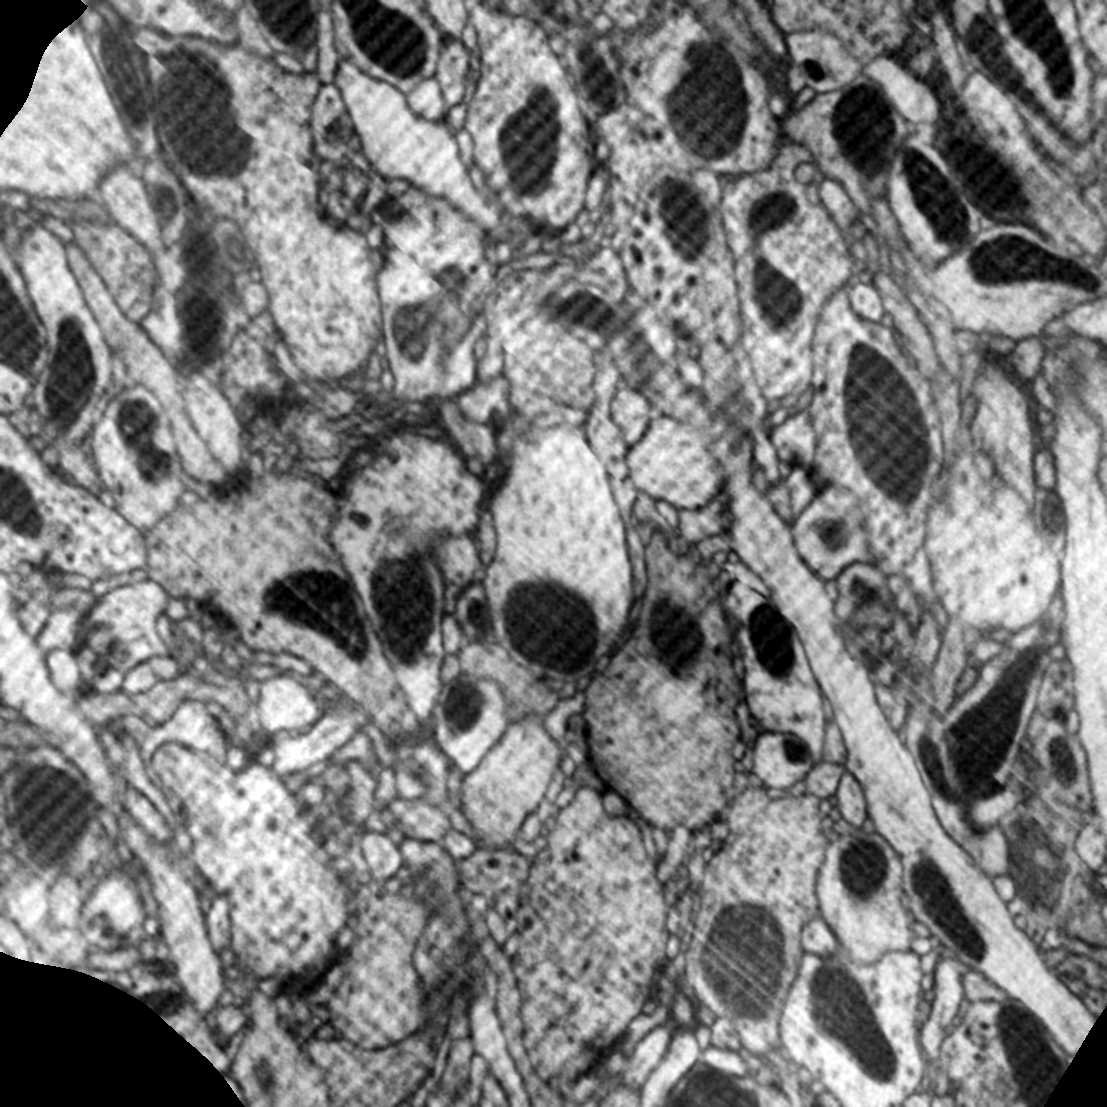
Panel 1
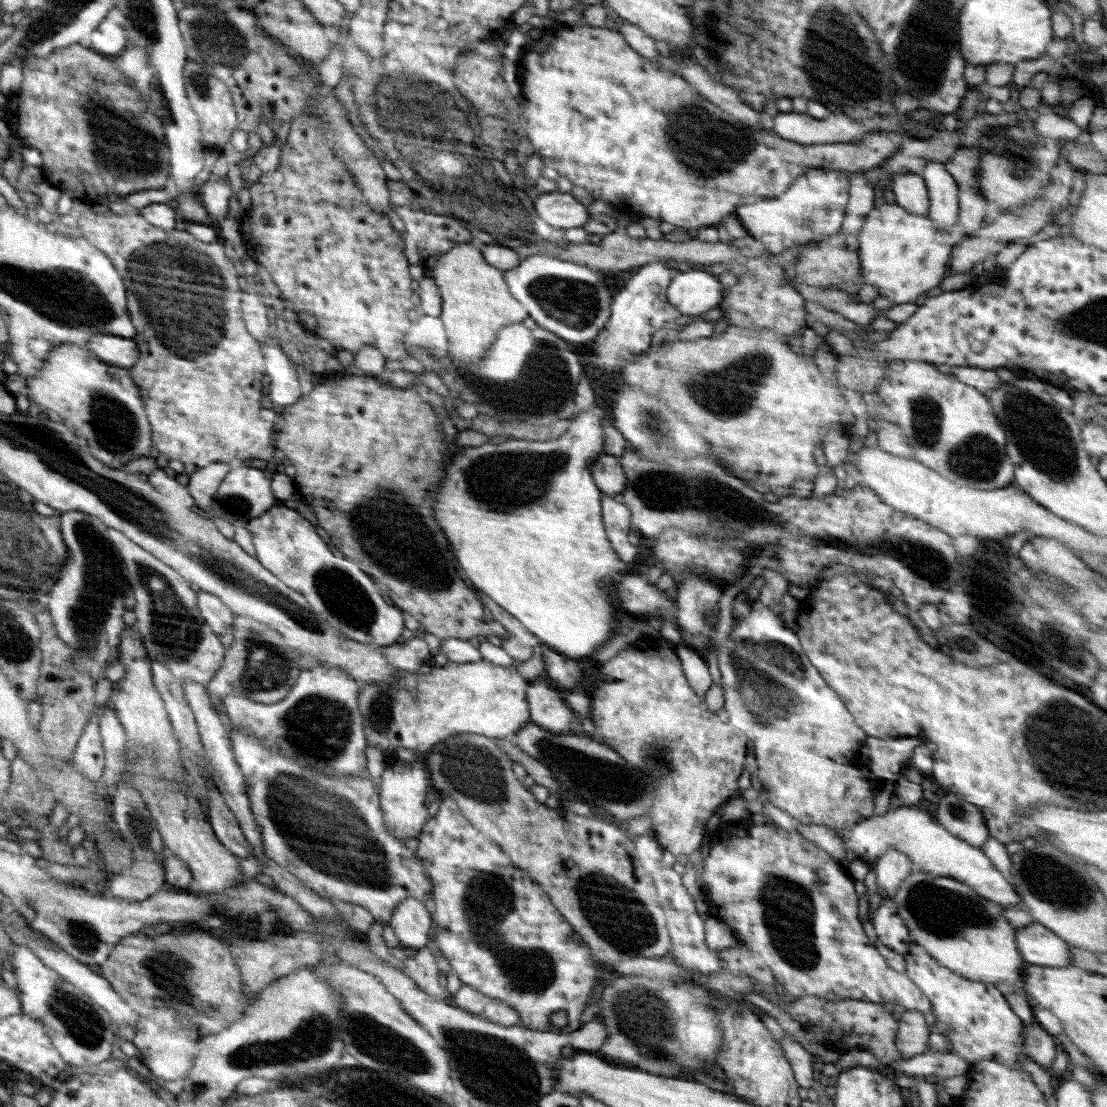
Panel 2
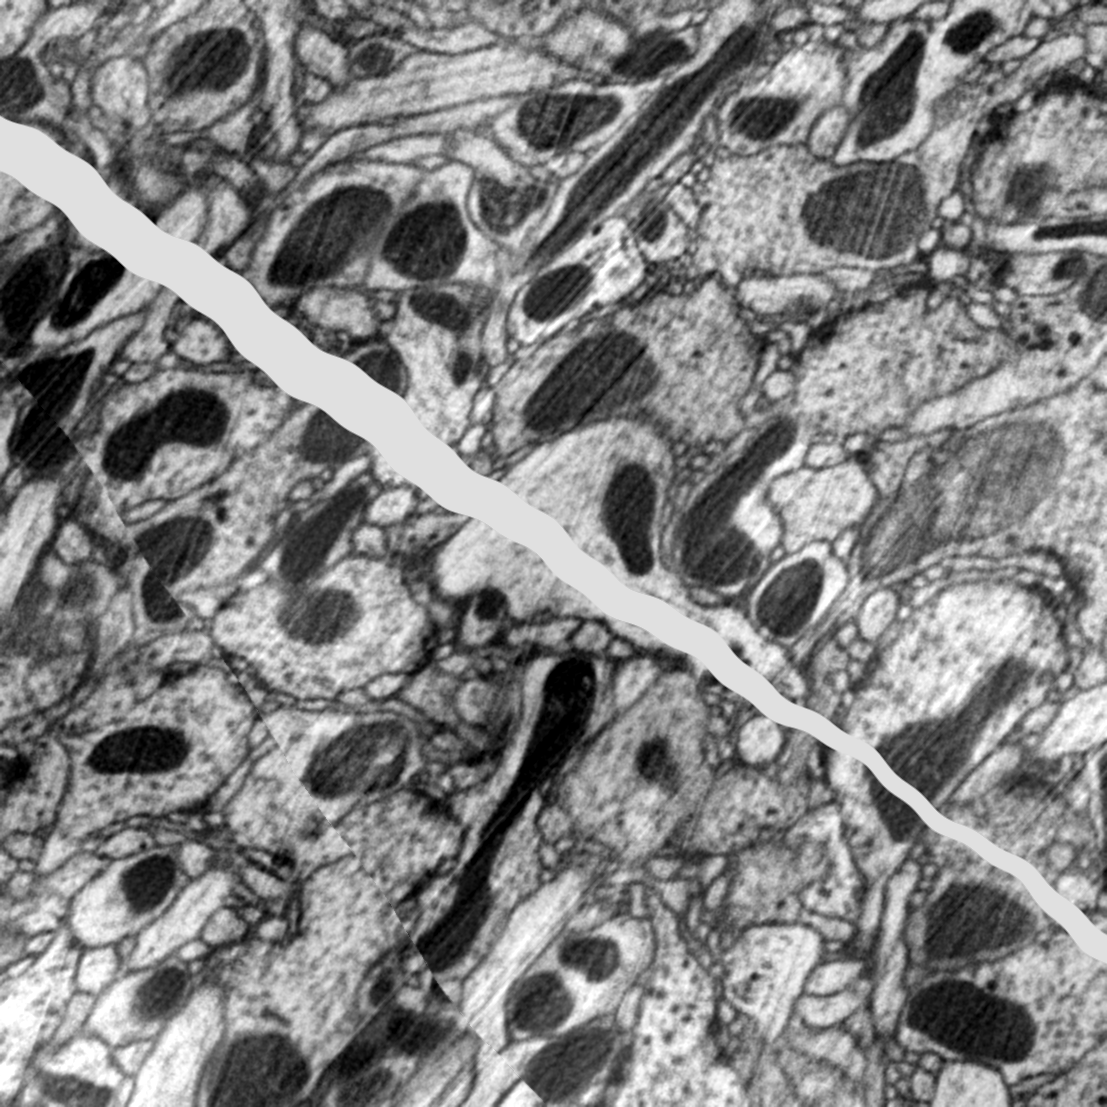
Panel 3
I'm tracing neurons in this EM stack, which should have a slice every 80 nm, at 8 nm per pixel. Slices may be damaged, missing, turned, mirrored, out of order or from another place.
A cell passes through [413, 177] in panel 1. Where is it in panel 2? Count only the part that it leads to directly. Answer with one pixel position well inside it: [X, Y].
[932, 850]

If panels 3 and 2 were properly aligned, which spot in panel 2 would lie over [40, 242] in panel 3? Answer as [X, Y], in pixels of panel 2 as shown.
[338, 1095]

